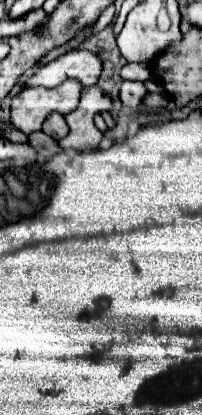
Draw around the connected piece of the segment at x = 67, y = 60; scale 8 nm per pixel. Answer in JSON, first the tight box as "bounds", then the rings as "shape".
{"bounds":[27,48,101,88],"shape":[[[83,48],[71,50],[57,60],[41,66],[33,76],[27,78],[27,86],[55,88],[65,78],[77,78],[83,86],[93,86],[101,74],[101,60]]]}

